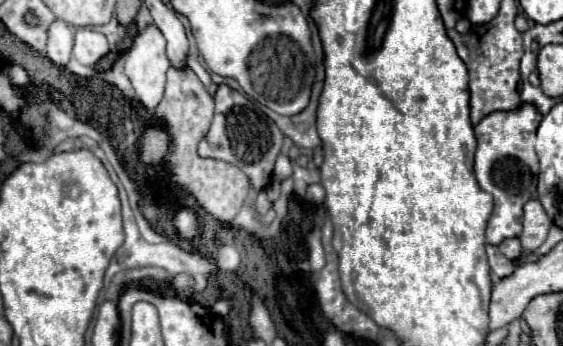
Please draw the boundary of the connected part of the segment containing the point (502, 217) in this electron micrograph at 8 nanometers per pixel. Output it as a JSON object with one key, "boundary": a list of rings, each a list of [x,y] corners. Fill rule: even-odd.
{"boundary":[[[523,104],[511,112],[491,112],[475,126],[475,176],[481,190],[493,196],[493,214],[487,224],[487,242],[499,246],[507,238],[521,236],[523,204],[535,198],[535,180],[539,174],[539,158],[533,148],[535,130],[541,122],[541,112],[533,104]]]}

